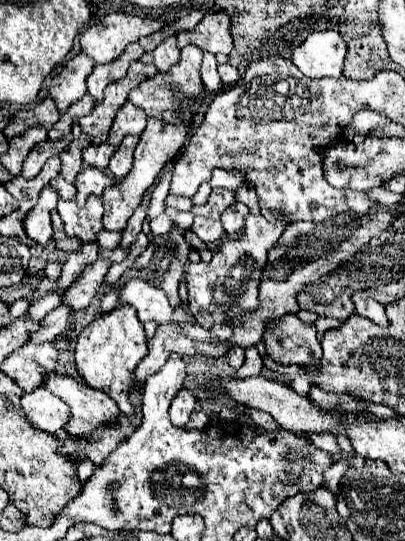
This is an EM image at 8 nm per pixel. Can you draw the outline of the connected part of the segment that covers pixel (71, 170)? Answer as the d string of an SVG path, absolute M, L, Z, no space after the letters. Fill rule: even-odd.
M67 148L67 150L63 150L59 156L61 156L61 162L63 162L63 166L61 166L61 176L63 176L67 182L73 182L75 176L77 176L77 172L81 170L81 164L83 164L83 160L81 160L81 150L79 150L79 148L77 148L77 150Z

